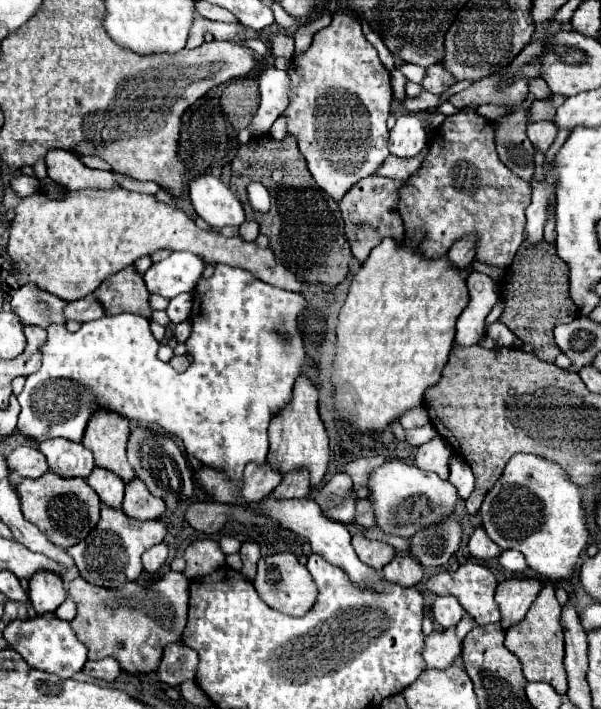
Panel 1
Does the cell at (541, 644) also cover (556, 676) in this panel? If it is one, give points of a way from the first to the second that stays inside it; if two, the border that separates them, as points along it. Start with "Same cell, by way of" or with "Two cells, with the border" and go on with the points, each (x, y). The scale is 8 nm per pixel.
Same cell, by way of (554, 667)

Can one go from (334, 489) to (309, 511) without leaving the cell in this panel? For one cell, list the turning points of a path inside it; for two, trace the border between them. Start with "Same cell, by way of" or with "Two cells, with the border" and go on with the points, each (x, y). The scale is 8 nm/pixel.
Two cells, with the border (311, 496), (318, 503), (326, 517), (350, 527)

